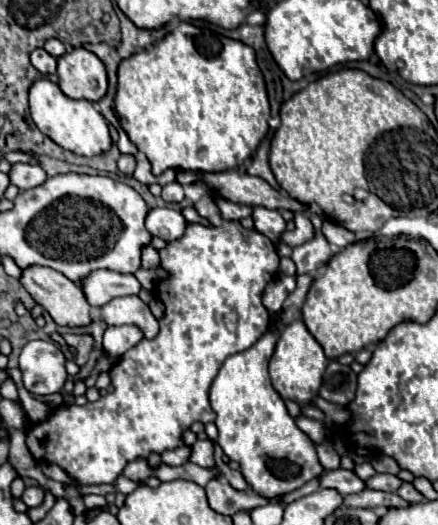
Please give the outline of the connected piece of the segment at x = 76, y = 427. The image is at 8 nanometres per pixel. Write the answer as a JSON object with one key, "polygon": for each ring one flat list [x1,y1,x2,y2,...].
{"polygon":[[206,196,202,200,198,200,194,204,194,208,198,210,200,216,208,218,212,222,214,228,206,228,206,226,200,226,200,224,188,224,188,232,180,238,180,240,174,240,172,244,168,244,164,250,160,250,160,258,162,258,162,268,166,268,170,272,170,278,168,280,162,280,156,284,154,288,154,294,164,302,166,306,166,312,164,312,164,320,160,320,160,334,154,338,154,340,142,340,140,344,136,344,132,350,128,350,126,354,122,354,120,358,120,364,114,364,112,366,112,392,100,396,100,400,96,402,90,402,86,406,76,406,72,404,70,408,56,408,52,410,52,414,48,416,48,420,44,420,42,424,34,424,28,434,26,434,26,446,28,450,32,452,32,456,36,460,44,460,44,462,54,462,58,464,60,468,64,468,68,472,68,476,72,476,76,482,80,484,112,484,126,462,130,460,136,460,138,456,148,456,148,452,164,452,166,448,172,450,176,446,182,446,182,432,186,428,190,428,192,422,214,422,216,416,212,416,212,408,208,408,208,388,212,384,212,380,216,378,216,368,220,368,220,364,232,354,232,352,240,352,240,348,248,348,248,344,252,344,252,340,256,340,256,336,260,336,260,332,264,332,264,328,268,328,268,310,262,306,262,292,266,288,266,284,270,280,276,278,278,274,278,264,280,264,280,258,276,254,276,246,270,238,266,236,260,236,260,232,256,230,246,230,244,226,240,226,240,222,228,222,228,220,220,220,220,214,216,212,216,206,212,204,212,200]]}

